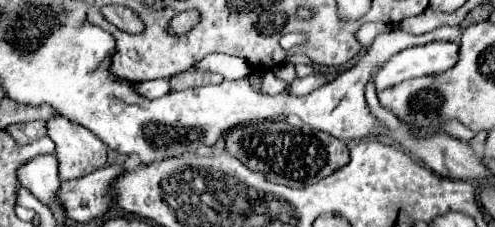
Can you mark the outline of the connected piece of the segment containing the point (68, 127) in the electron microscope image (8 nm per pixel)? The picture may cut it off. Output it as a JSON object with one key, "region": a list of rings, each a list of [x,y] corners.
{"region":[[[63,116],[47,120],[47,136],[55,142],[55,158],[59,162],[59,178],[81,178],[107,160],[107,146],[93,132],[71,124]]]}

